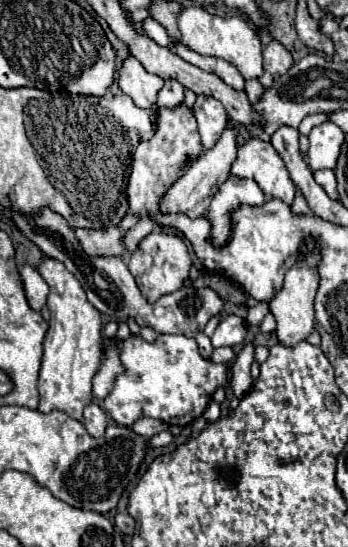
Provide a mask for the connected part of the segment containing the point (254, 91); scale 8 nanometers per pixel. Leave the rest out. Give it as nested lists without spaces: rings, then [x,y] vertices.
[[[248,79],[244,91],[246,91],[246,95],[248,95],[248,99],[250,99],[252,103],[258,103],[258,101],[264,97],[264,93],[266,93],[266,89],[264,89],[256,79]]]

